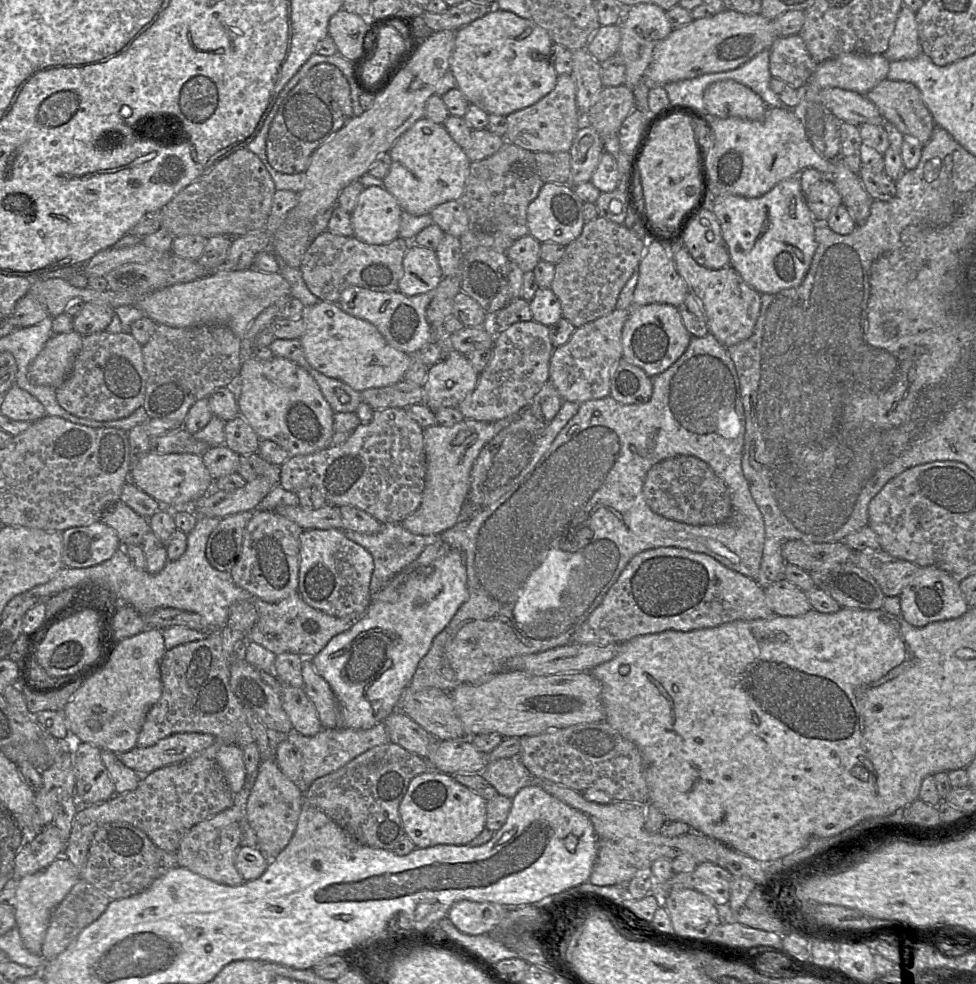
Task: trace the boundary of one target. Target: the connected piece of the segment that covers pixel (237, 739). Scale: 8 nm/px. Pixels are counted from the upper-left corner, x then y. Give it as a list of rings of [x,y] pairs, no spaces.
[[[220,631],[211,632],[204,640],[178,645],[166,651],[160,672],[162,695],[146,716],[137,747],[153,746],[176,733],[211,734],[222,744],[234,744],[241,748],[255,742],[245,708],[230,687],[229,661],[222,647]]]

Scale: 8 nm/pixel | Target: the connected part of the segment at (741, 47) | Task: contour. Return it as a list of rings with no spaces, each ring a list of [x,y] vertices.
[[[725,9],[707,18],[692,19],[688,24],[672,30],[657,46],[653,59],[644,75],[646,85],[649,89],[654,86],[663,87],[670,82],[736,69],[761,51],[769,49],[776,38],[773,21],[764,18],[761,14],[749,15]]]

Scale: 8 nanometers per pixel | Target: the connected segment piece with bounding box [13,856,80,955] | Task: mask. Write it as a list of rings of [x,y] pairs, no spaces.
[[[65,856],[56,858],[45,869],[18,879],[14,913],[24,946],[33,954],[41,955],[43,941],[54,909],[80,879],[77,868]]]

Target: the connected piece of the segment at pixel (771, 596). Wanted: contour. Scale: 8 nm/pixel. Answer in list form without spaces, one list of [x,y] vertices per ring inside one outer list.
[[[785,578],[776,580],[764,592],[775,616],[798,617],[812,608],[806,593]]]

